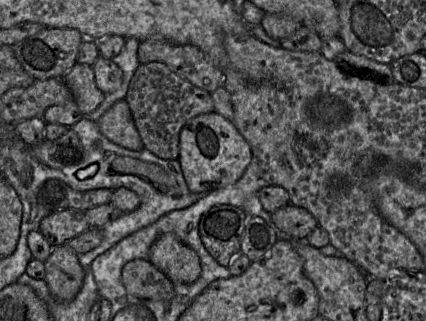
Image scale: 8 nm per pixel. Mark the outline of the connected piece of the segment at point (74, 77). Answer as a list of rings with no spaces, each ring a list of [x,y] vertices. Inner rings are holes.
[[[76,63],[63,80],[70,89],[80,112],[86,117],[104,100],[105,94],[97,87],[93,67]]]

